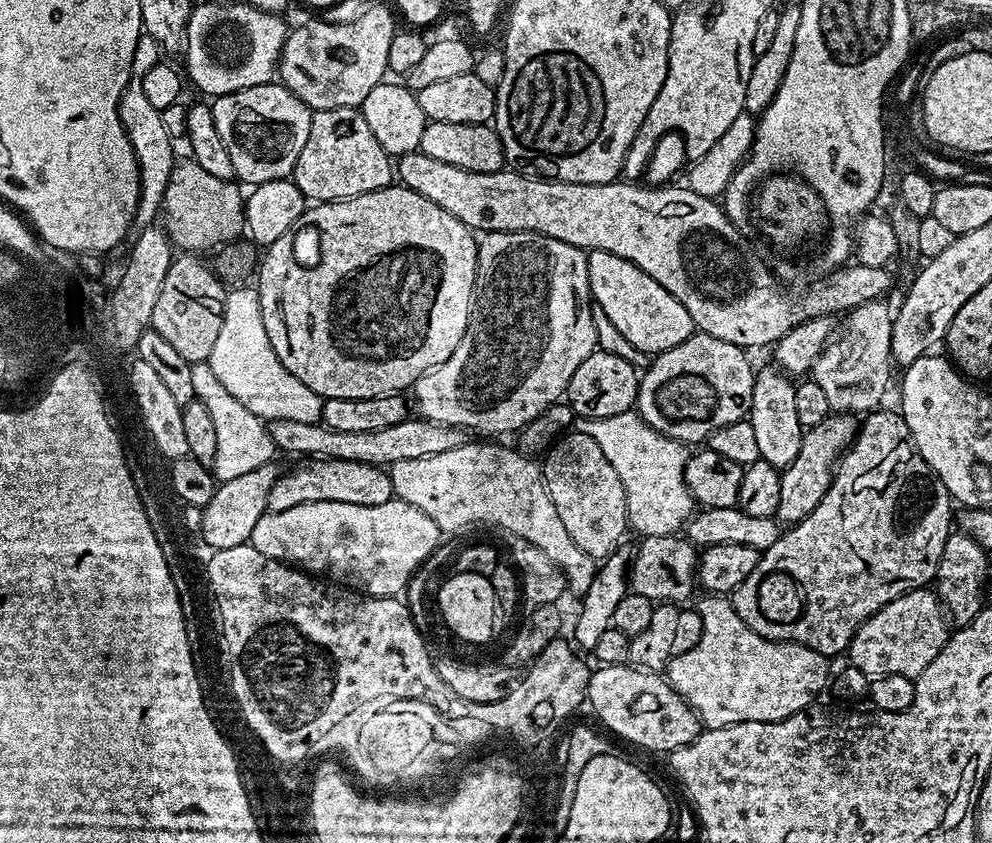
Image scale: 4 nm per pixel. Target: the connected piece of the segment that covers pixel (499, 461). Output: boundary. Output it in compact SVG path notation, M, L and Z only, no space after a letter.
M469 442L454 450L442 450L442 454L430 454L430 458L394 462L390 475L395 499L418 506L444 534L467 524L493 524L499 530L518 534L538 546L563 570L569 593L590 590L598 561L574 546L574 538L570 538L562 518L558 518L558 510L554 510L554 502L550 502L541 465L515 447L503 448L500 442L480 443L484 444Z

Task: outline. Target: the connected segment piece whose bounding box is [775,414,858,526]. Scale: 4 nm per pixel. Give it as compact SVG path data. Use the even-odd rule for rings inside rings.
M829 414L820 425L814 425L801 435L798 458L794 458L794 462L790 462L790 466L780 473L780 497L775 515L777 521L791 526L797 520L805 520L814 506L822 502L822 494L826 494L830 486L832 473L840 457L848 451L848 445L855 440L857 431L858 420L855 415Z

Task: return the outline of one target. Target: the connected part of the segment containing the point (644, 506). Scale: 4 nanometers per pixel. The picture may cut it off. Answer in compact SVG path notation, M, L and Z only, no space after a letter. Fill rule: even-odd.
M635 410L614 414L614 418L577 419L574 428L594 438L610 466L618 470L622 490L626 490L628 522L633 529L636 527L644 536L670 536L692 519L694 501L684 481L684 467L690 455L685 445L658 434Z

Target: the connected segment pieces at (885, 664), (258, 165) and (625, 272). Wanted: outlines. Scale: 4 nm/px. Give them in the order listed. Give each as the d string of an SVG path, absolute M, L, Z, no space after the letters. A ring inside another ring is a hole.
M927 587L903 592L894 602L882 606L854 634L846 656L851 667L862 670L870 678L886 675L904 675L915 678L938 658L950 635L950 624L939 596Z
M279 82L250 86L225 96L217 96L211 101L214 114L214 126L218 126L218 135L226 142L226 150L230 150L230 162L234 162L237 181L245 180L248 186L260 185L275 180L289 179L298 162L298 154L302 154L302 146L306 146L306 138L310 138L310 122L313 111L307 108L291 90Z
M588 252L588 281L595 307L604 311L606 318L618 326L622 338L630 341L630 346L649 354L659 354L686 342L694 334L694 325L686 306L678 302L665 288L658 286L650 274L634 266L626 258L618 258L613 252Z

